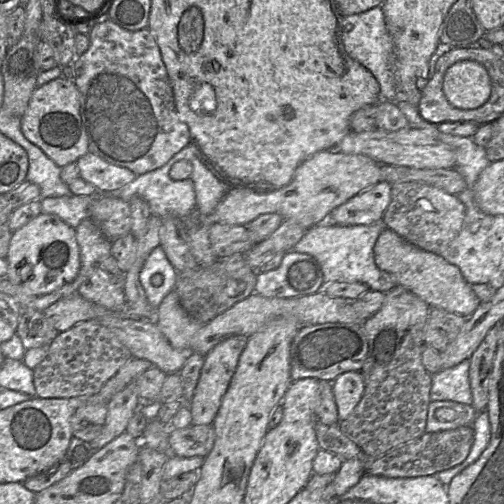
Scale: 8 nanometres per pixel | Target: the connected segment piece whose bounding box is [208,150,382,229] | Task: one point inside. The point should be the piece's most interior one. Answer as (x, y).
(325, 180)

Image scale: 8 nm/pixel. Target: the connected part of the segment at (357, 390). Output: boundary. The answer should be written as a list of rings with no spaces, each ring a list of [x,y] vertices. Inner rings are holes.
[[[349,371],[338,376],[332,385],[338,419],[344,421],[352,414],[362,399],[365,381],[360,371]]]

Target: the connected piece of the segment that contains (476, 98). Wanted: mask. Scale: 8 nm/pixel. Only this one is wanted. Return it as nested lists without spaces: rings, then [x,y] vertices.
[[[459,61],[444,74],[442,91],[446,100],[458,109],[476,109],[491,94],[491,79],[485,67],[476,61]]]

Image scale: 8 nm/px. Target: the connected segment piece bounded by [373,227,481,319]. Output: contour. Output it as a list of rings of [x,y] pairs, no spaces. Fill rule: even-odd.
[[[387,227],[378,236],[373,253],[379,269],[391,274],[397,285],[421,298],[430,308],[440,308],[467,319],[481,303],[456,265],[437,253],[416,247]]]

